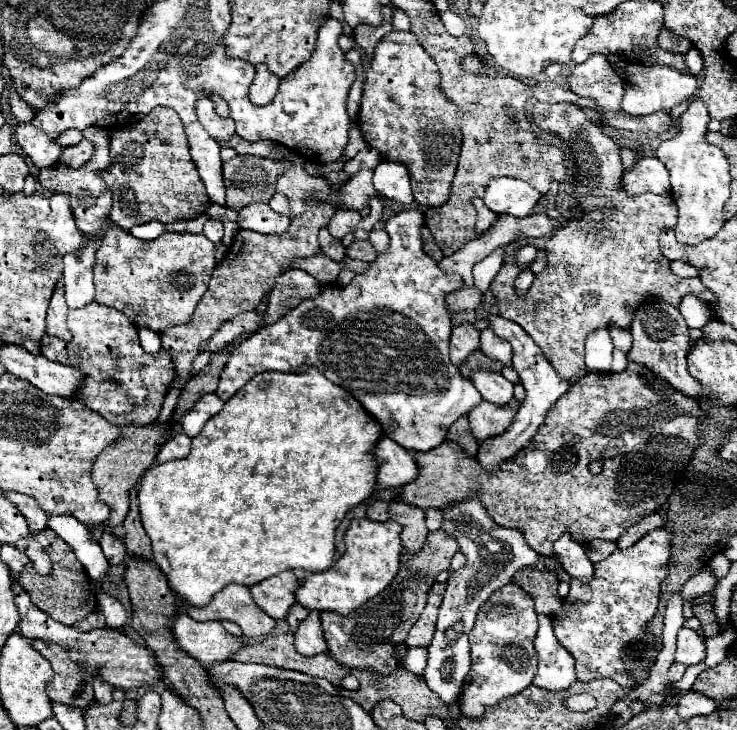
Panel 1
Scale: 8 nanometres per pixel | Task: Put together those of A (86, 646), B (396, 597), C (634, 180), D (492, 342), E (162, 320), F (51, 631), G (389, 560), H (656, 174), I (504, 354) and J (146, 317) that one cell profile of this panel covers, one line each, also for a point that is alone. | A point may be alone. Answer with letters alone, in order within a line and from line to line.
A F
B
C H
D I
E J
G

